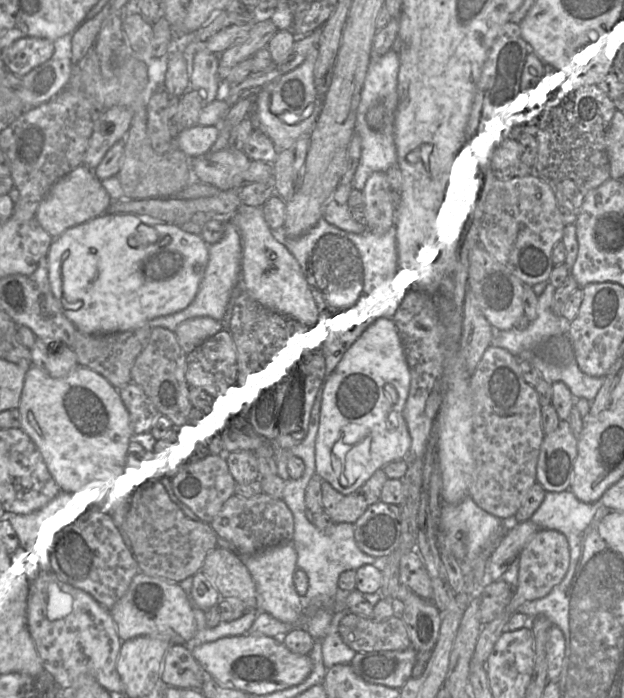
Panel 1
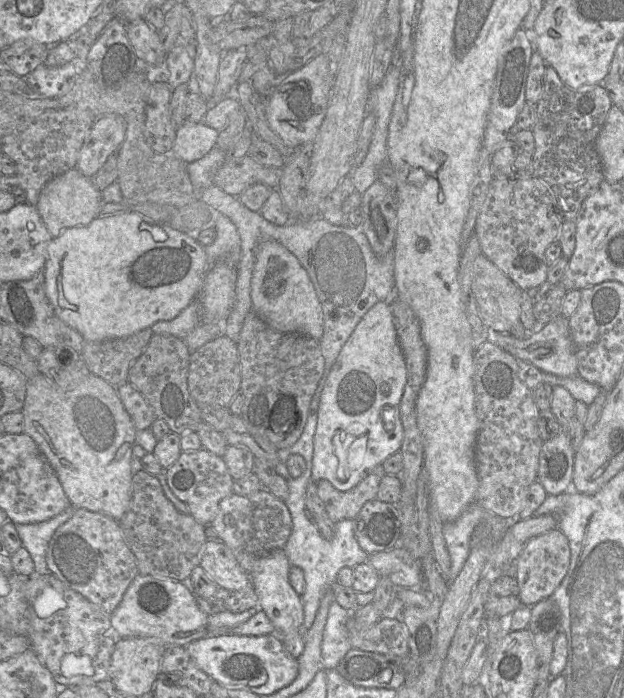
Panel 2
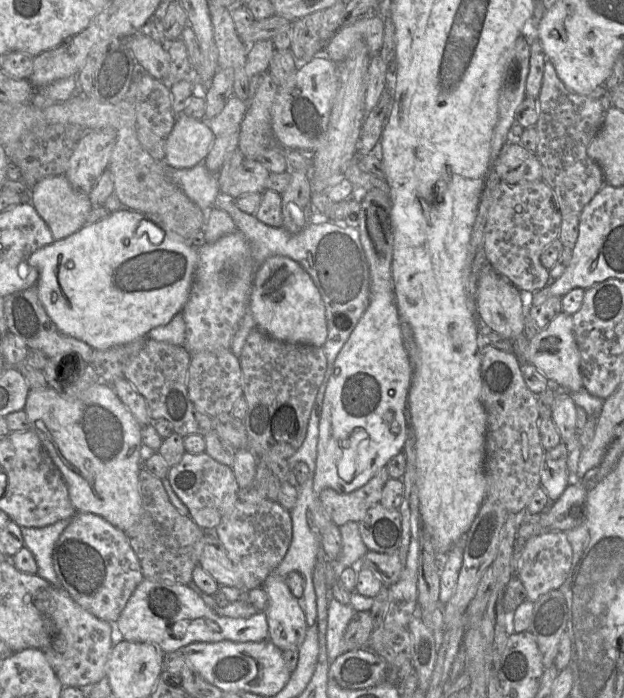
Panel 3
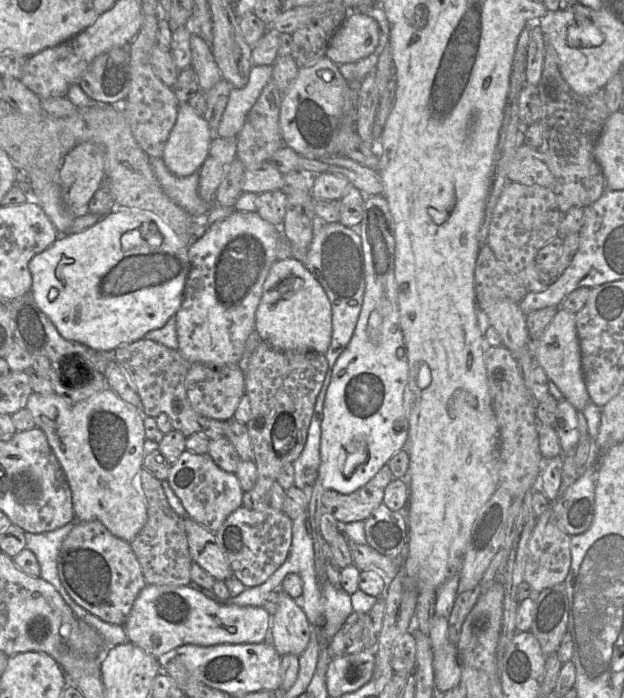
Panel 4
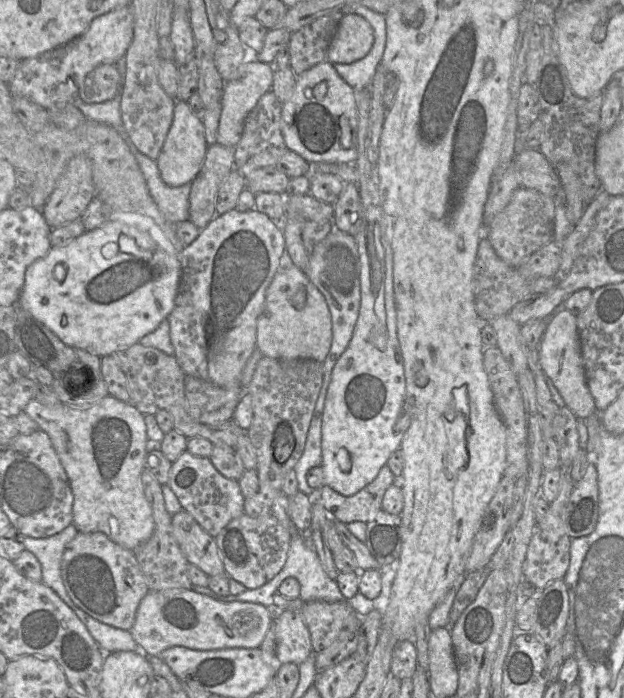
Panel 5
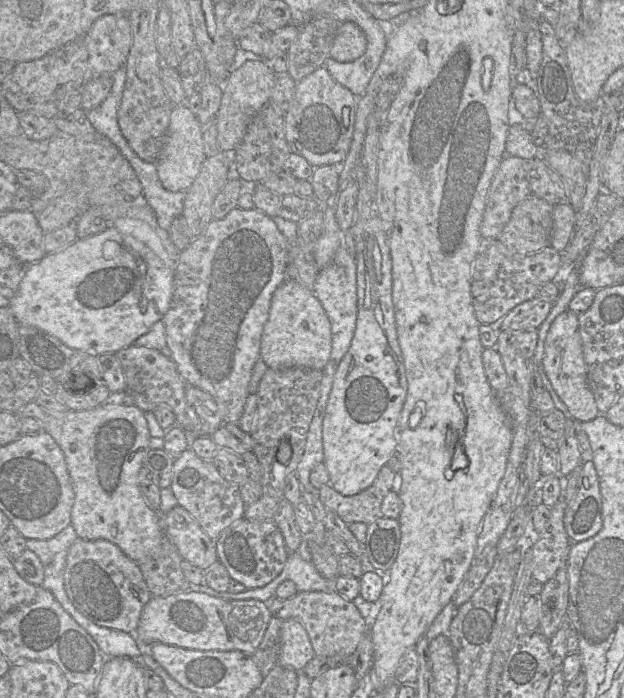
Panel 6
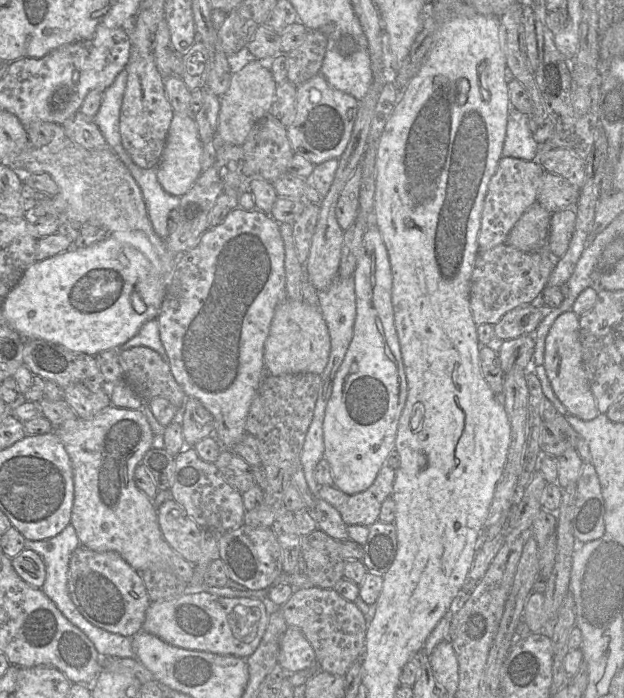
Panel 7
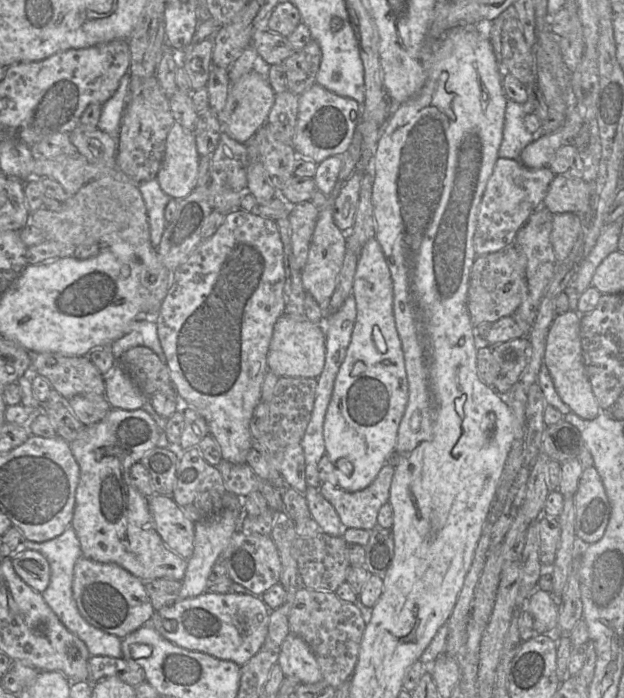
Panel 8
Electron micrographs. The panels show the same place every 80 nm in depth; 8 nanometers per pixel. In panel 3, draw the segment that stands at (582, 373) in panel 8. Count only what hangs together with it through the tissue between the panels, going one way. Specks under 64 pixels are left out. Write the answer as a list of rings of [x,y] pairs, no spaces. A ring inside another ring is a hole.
[[[561,311],[551,322],[529,340],[523,353],[522,363],[530,363],[541,371],[550,382],[555,382],[566,391],[576,392],[583,388],[580,372],[580,352],[573,332],[572,315]]]

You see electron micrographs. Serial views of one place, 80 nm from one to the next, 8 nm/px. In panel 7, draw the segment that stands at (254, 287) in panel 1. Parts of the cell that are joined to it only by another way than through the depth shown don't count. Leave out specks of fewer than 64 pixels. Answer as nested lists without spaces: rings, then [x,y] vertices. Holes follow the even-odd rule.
[[[286,298],[276,308],[264,344],[264,364],[268,374],[314,373],[320,375],[328,362],[330,336],[319,306]]]

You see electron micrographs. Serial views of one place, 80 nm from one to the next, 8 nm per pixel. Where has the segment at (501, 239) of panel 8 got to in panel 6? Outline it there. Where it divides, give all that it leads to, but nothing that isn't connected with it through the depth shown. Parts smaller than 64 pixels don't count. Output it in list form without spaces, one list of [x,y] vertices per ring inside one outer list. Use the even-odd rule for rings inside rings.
[[[505,156],[497,169],[486,198],[480,233],[497,239],[509,222],[513,209],[532,195],[527,180],[526,159]]]

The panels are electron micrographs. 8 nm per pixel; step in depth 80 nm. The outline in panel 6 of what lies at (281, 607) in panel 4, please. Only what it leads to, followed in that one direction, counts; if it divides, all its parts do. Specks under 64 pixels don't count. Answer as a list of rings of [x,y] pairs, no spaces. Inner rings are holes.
[[[293,619],[283,621],[277,664],[301,672],[314,656],[311,641],[302,624]]]

